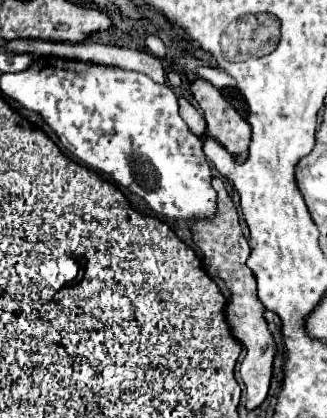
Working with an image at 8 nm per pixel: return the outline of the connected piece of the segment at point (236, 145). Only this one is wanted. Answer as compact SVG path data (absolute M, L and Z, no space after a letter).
M196 79L192 83L192 95L204 111L210 135L214 135L228 153L240 155L248 151L250 145L250 125L248 121L220 95L220 91L204 81Z

